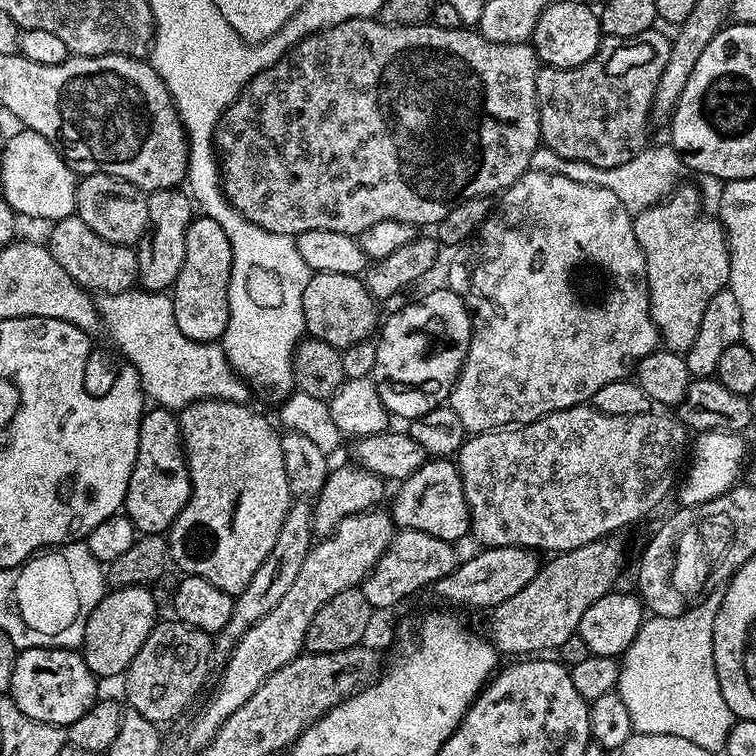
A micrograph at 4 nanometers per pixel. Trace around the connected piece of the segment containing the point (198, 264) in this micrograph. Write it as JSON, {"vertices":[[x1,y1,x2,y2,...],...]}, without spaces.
{"vertices":[[200,214,186,230,186,258,176,283,170,289,174,318,186,338,203,344,219,341,228,325,228,291,232,273,232,247,226,230,214,218]]}

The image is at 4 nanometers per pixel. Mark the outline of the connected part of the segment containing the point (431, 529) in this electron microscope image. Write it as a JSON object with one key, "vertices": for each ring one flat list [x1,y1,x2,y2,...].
{"vertices":[[428,458,414,474,399,481,390,515,397,529,409,528,422,534,437,536,439,540,454,541,469,535,470,521,466,494,462,490,460,469,451,459]]}

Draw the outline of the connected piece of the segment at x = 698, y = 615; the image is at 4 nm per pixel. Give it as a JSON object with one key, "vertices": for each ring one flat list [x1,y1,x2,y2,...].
{"vertices":[[716,586,703,598,685,608,682,614,649,615,645,619,634,642,619,661,618,691,636,732,686,738,710,754,725,751,734,717,730,706,726,706,726,698,722,698,722,686,718,686,718,674,714,666,714,618,722,606,723,597,724,588]]}

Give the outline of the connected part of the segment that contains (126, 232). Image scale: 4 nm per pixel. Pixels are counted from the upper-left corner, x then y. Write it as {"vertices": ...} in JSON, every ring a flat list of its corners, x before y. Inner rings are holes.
{"vertices":[[90,172,79,177,76,186,76,210,75,215,82,218,82,222,86,222,86,226,90,226,90,230,94,230,94,234,98,234,98,238,106,238,106,242,114,242,115,244,126,244,129,246,139,245,140,239,144,237,144,233,148,231,148,197,138,186,134,186,130,182,126,182,117,176,111,176,105,172]]}

